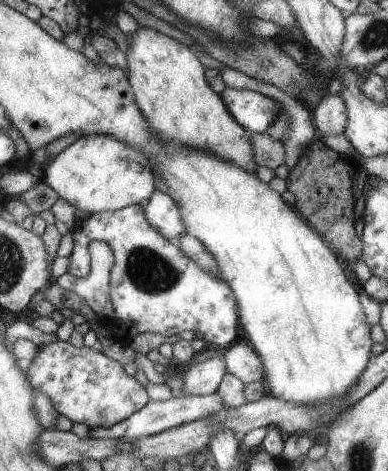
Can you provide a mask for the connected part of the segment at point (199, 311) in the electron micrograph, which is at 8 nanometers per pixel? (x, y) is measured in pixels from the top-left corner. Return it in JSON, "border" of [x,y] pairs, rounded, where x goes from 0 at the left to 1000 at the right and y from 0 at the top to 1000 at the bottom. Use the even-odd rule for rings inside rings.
{"border":[[[335,435],[325,442],[296,446],[296,448],[263,448],[247,454],[235,454],[229,463],[201,471],[193,484],[186,484],[186,505],[188,505],[188,531],[178,544],[178,567],[175,577],[186,582],[186,586],[196,586],[198,590],[222,590],[232,577],[232,546],[227,541],[227,518],[229,514],[258,512],[278,518],[278,522],[289,529],[294,561],[289,563],[284,575],[284,599],[281,599],[281,626],[284,637],[291,650],[291,662],[296,669],[291,671],[291,684],[304,688],[307,692],[320,692],[325,696],[327,715],[325,728],[338,728],[340,718],[351,713],[351,709],[361,709],[363,705],[394,705],[397,709],[415,709],[418,713],[438,713],[443,709],[464,709],[464,705],[474,705],[474,701],[500,701],[500,705],[515,705],[521,709],[523,722],[531,726],[534,737],[554,737],[559,743],[580,743],[585,737],[603,726],[603,718],[608,718],[608,709],[613,709],[613,669],[616,662],[608,662],[608,633],[606,622],[588,607],[585,601],[557,590],[557,586],[536,582],[526,577],[521,569],[510,565],[503,556],[495,556],[472,535],[469,529],[459,522],[459,518],[443,516],[433,510],[433,505],[423,505],[423,499],[402,488],[402,482],[392,484],[389,473],[379,469],[379,459],[371,459],[374,446],[369,437],[361,435]]]}

